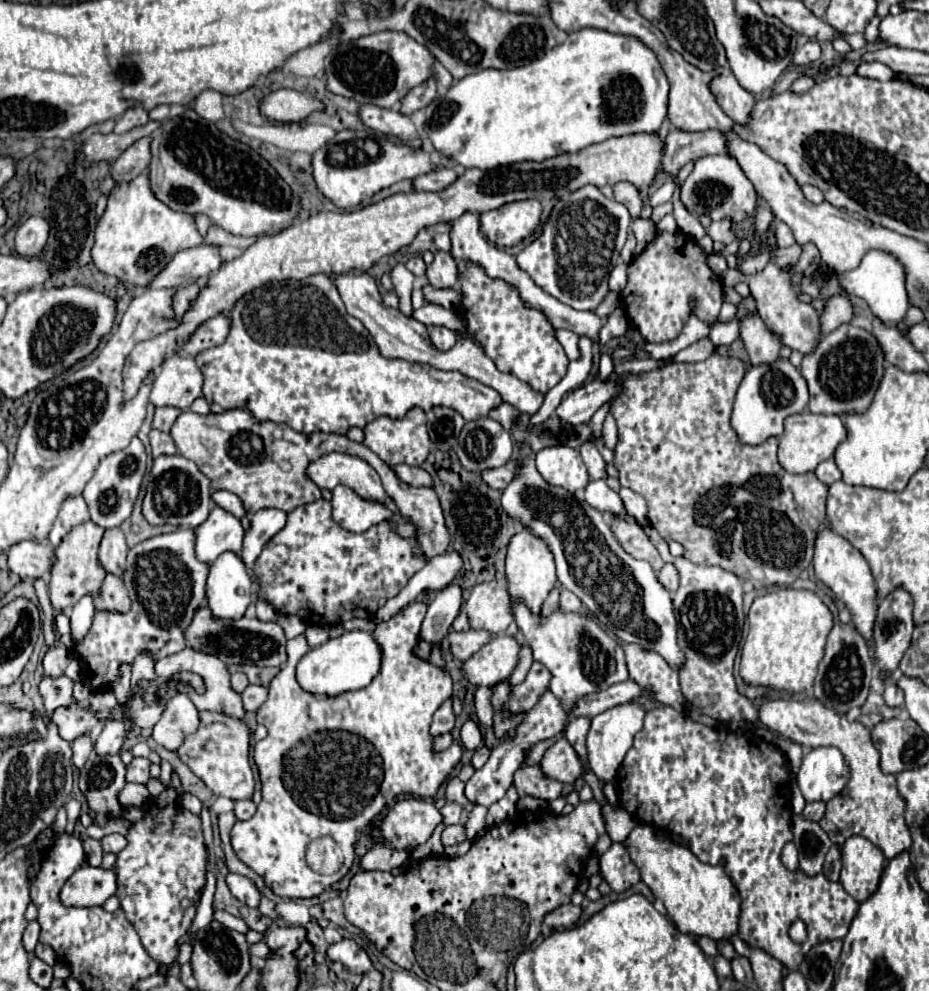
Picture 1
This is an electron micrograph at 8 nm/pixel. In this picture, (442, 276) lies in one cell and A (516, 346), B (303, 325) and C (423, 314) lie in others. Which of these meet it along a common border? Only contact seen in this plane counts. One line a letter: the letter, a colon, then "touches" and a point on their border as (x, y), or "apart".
A: touches (458, 278)
B: apart
C: apart

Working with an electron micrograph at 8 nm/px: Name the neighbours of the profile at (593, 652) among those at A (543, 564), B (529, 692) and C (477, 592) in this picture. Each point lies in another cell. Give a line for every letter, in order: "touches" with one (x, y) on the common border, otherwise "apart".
A: touches (526, 605)
B: touches (548, 670)
C: touches (513, 610)

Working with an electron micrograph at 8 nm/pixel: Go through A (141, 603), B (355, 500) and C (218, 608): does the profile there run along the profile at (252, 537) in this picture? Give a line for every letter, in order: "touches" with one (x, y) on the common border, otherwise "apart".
A: apart
B: apart
C: touches (245, 565)

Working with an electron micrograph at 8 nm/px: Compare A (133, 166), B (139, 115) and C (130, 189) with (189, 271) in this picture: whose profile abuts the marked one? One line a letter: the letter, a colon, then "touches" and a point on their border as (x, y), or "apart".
A: apart
B: apart
C: touches (170, 261)

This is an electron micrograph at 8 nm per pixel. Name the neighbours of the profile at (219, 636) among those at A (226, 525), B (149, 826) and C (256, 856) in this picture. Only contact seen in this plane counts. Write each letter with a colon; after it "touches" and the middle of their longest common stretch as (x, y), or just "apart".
A: apart
B: apart
C: touches (286, 654)

